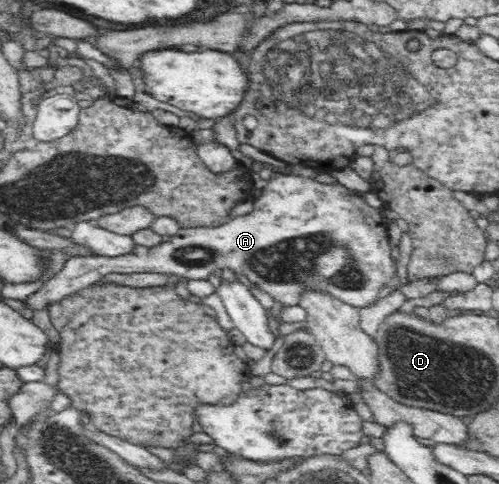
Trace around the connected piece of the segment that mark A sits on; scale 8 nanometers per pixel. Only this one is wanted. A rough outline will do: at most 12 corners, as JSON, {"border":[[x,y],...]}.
{"border":[[276,174],[249,213],[68,257],[33,311],[108,273],[247,277],[358,308],[397,277],[379,209]]}

